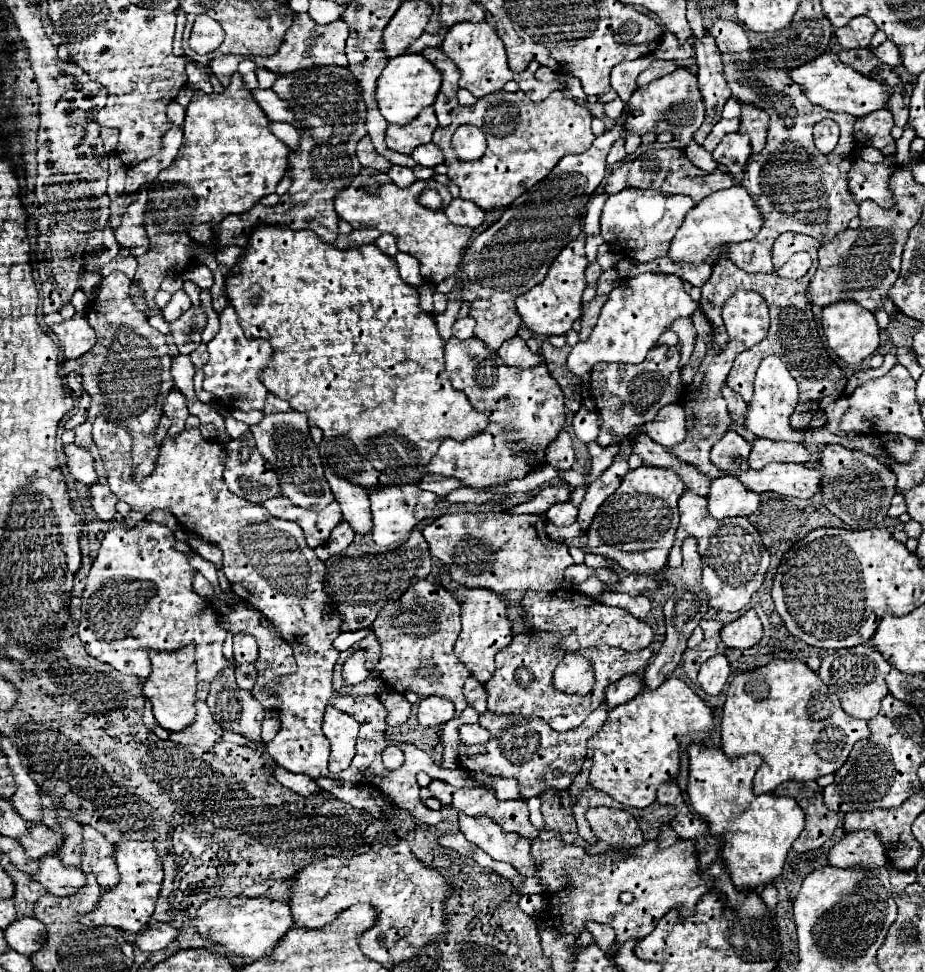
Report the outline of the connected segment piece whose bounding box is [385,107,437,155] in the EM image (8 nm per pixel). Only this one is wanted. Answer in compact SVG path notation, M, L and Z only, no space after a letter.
M429 107L429 109L423 109L421 115L407 125L389 125L385 141L389 149L411 155L415 147L431 141L435 129L437 129L437 115L435 115L435 109Z

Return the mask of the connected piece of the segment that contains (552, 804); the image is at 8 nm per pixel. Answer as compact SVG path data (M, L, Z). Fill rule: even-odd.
M547 789L543 795L541 795L541 813L545 817L545 827L547 829L555 829L561 833L561 840L566 844L580 845L589 853L591 851L591 845L583 842L582 837L579 836L577 831L577 825L573 821L573 817L569 815L571 813L571 795L569 791L557 791L557 789Z

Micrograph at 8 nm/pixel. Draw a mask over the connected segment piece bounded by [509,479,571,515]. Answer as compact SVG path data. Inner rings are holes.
M561 479L559 485L551 486L540 490L540 492L527 503L521 503L513 509L509 509L511 513L545 513L551 505L555 503L565 503L571 499L571 491L565 479Z

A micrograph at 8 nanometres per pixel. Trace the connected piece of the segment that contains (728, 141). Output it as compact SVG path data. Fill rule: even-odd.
M731 133L731 135L723 137L723 141L713 151L713 159L719 165L725 165L738 184L741 184L743 180L743 171L745 171L749 157L751 157L749 137L745 137L741 133Z

